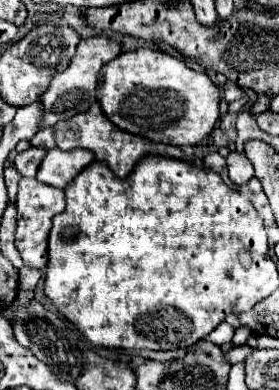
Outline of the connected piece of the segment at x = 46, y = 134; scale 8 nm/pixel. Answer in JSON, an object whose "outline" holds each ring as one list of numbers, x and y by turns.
{"outline":[[44,128,40,130,32,140,33,143,39,144,40,146,45,147,46,149,53,149,56,147,54,140,53,128]]}

